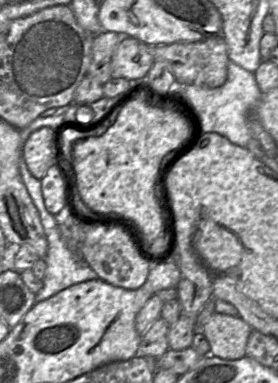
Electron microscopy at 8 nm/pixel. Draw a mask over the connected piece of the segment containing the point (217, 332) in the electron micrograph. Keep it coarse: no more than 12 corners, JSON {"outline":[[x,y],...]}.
{"outline":[[214,312],[201,331],[210,355],[246,356],[252,328]]}

